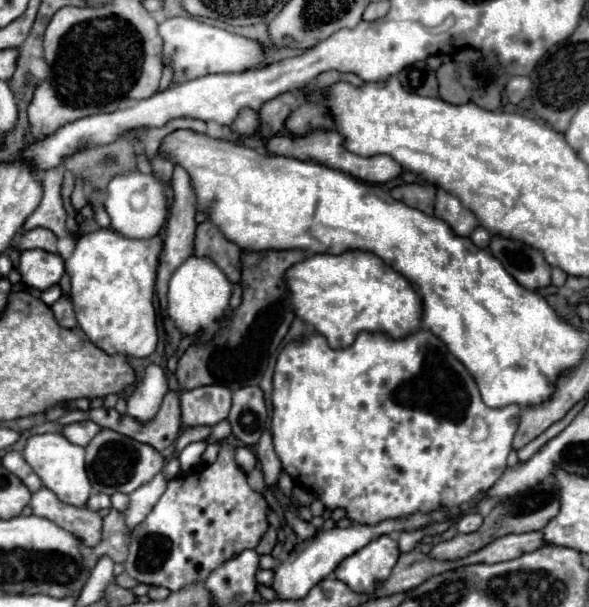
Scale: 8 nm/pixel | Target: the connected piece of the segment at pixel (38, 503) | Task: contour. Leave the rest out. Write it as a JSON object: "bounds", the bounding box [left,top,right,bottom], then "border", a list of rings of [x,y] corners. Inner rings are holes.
{"bounds":[30,488,102,546],"border":[[[48,488],[32,494],[30,506],[36,516],[52,520],[60,528],[78,536],[86,546],[96,546],[102,538],[102,516],[88,506],[68,506]]]}

